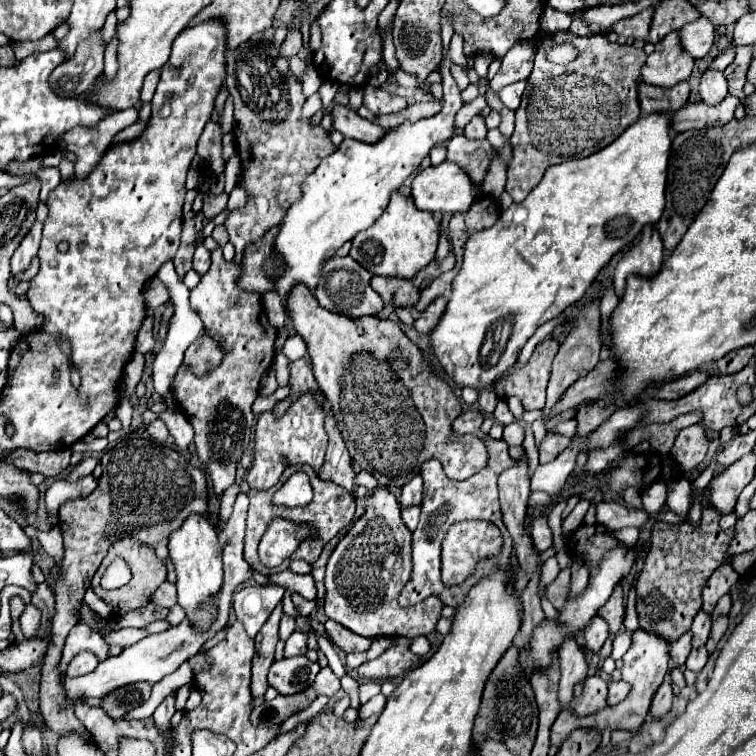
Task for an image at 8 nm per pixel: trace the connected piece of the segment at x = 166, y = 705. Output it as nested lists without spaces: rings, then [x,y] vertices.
[[[173,691],[173,693],[169,693],[163,701],[161,701],[161,705],[155,709],[155,713],[153,713],[153,719],[155,719],[155,723],[159,725],[159,729],[163,729],[163,731],[167,731],[167,729],[171,729],[171,717],[173,717],[173,713],[175,713],[175,693],[177,691]]]

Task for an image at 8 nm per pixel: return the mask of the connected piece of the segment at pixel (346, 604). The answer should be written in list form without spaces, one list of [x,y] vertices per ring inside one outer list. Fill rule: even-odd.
[[[387,487],[371,491],[365,513],[341,537],[327,561],[325,615],[361,637],[419,637],[435,631],[443,603],[427,597],[413,607],[399,607],[397,597],[411,573],[411,531],[401,521],[401,507]]]

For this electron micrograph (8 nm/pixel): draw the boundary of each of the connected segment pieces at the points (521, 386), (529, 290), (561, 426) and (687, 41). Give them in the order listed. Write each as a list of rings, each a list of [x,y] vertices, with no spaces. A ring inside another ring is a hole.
[[[545,339],[543,343],[539,343],[525,367],[517,369],[513,375],[497,383],[497,395],[503,399],[519,397],[525,411],[543,409],[545,389],[551,375],[551,363],[557,349],[559,343],[555,339]]]
[[[647,115],[647,117],[641,117],[637,123],[633,123],[625,133],[623,137],[619,137],[619,141],[613,141],[607,149],[601,149],[599,153],[593,153],[591,157],[585,157],[585,159],[573,159],[573,161],[565,161],[565,163],[559,163],[559,165],[553,165],[545,171],[541,183],[527,195],[525,201],[521,203],[513,203],[507,211],[501,213],[501,217],[497,219],[497,223],[491,227],[491,229],[485,229],[485,231],[479,231],[475,235],[471,235],[467,239],[467,245],[465,245],[465,257],[463,257],[463,265],[459,269],[459,273],[455,275],[453,279],[453,291],[451,291],[451,297],[447,301],[447,307],[439,319],[439,323],[435,325],[435,329],[429,333],[429,345],[433,349],[433,355],[435,359],[441,363],[441,367],[445,369],[445,373],[457,383],[457,387],[477,387],[481,389],[481,395],[479,395],[479,405],[481,405],[481,411],[483,413],[491,413],[495,411],[495,405],[497,405],[497,395],[495,391],[491,389],[491,381],[493,377],[497,377],[501,371],[505,371],[507,367],[515,365],[523,345],[527,343],[527,339],[537,331],[537,327],[541,327],[543,323],[559,317],[569,305],[573,305],[575,301],[579,301],[583,297],[583,293],[587,291],[587,287],[595,281],[597,273],[609,263],[609,259],[627,243],[631,243],[631,239],[637,237],[637,233],[643,229],[643,225],[647,223],[657,223],[661,213],[663,213],[663,189],[665,189],[665,181],[667,181],[667,157],[669,157],[669,149],[671,149],[671,135],[669,135],[669,129],[667,129],[667,117],[669,115]],[[483,345],[491,345],[491,353],[485,357],[483,361],[483,355],[481,355],[481,349]]]
[[[569,419],[569,421],[561,421],[553,427],[555,433],[561,433],[565,437],[573,437],[575,435],[575,427],[577,427],[577,421],[575,419]]]
[[[699,17],[697,21],[683,25],[677,33],[679,33],[681,47],[693,59],[703,59],[711,51],[713,43],[715,43],[715,27],[705,17]]]

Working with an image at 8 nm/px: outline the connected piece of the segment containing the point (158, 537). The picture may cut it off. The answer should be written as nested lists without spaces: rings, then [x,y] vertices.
[[[125,439],[125,441],[117,443],[113,449],[107,449],[103,453],[101,465],[103,465],[103,475],[101,475],[99,485],[95,487],[95,491],[87,497],[69,499],[59,507],[59,529],[63,531],[63,539],[65,539],[65,559],[63,559],[61,569],[59,569],[59,583],[55,585],[55,617],[53,617],[53,623],[51,623],[51,643],[49,643],[45,659],[43,659],[41,691],[39,691],[39,709],[41,709],[41,715],[45,719],[45,725],[51,731],[55,731],[57,735],[67,735],[67,733],[77,735],[79,733],[83,739],[87,739],[91,735],[83,727],[83,723],[75,717],[73,699],[69,699],[65,695],[65,689],[63,689],[65,675],[59,669],[59,661],[61,661],[65,637],[71,631],[71,627],[79,621],[79,609],[81,609],[81,603],[83,603],[83,595],[89,589],[91,579],[93,579],[95,571],[99,569],[103,557],[107,555],[111,537],[139,537],[139,541],[157,549],[159,559],[165,559],[165,563],[167,563],[167,571],[169,571],[167,581],[175,583],[175,567],[173,567],[173,563],[169,559],[169,551],[167,551],[169,535],[175,529],[179,529],[191,513],[199,513],[203,517],[209,517],[209,511],[207,511],[207,477],[199,467],[189,465],[187,459],[181,453],[177,453],[175,449],[157,445],[155,441],[149,441],[149,439]]]

